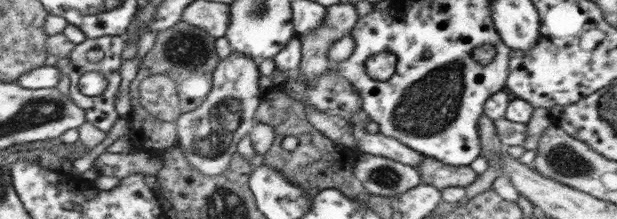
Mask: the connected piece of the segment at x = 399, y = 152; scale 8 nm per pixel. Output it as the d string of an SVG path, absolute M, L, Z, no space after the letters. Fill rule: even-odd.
M356 112L348 120L349 124L353 127L353 136L356 138L355 148L359 153L368 153L376 156L384 156L408 164L416 168L422 160L424 155L408 148L399 140L392 139L382 134L367 134L365 132L365 124L368 118L364 112Z

